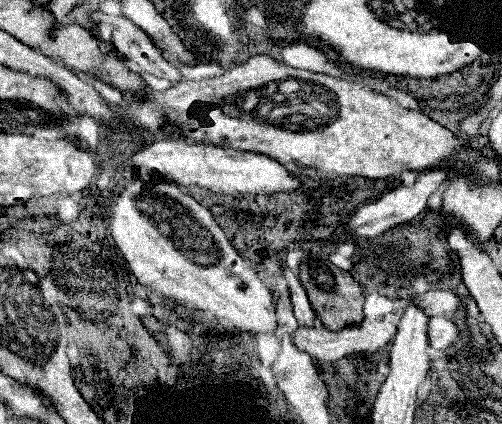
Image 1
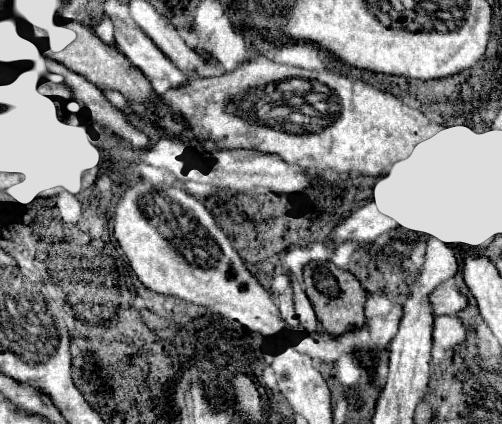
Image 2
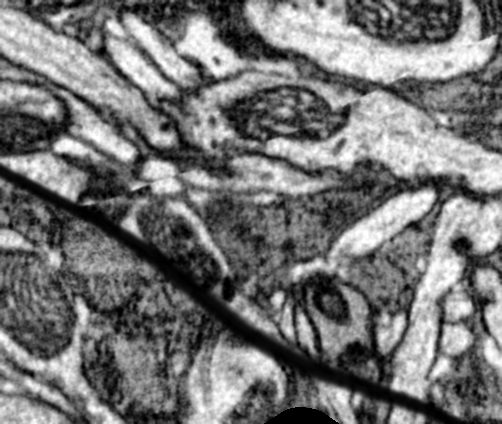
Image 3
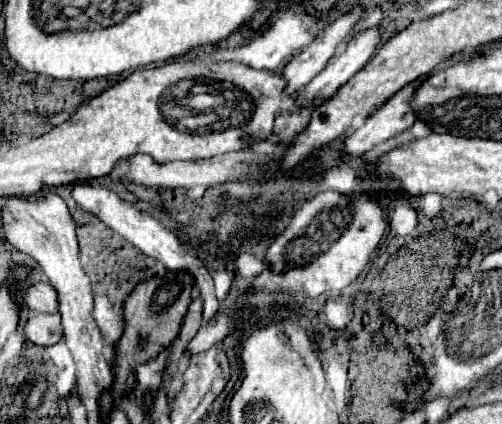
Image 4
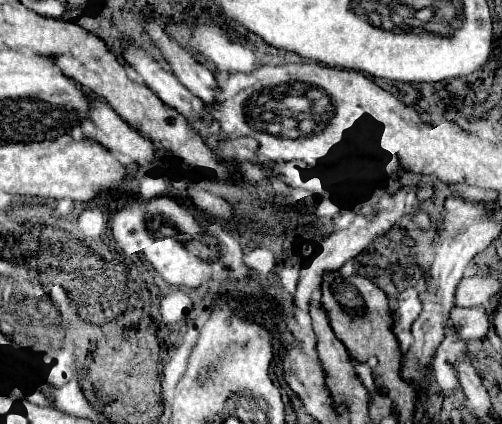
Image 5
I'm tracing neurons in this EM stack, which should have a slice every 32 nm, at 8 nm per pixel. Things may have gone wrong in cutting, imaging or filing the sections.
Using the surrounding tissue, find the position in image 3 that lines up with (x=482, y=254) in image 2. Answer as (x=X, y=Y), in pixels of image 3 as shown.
(x=486, y=259)

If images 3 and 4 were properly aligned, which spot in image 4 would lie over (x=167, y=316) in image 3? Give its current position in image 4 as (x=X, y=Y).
(x=352, y=337)

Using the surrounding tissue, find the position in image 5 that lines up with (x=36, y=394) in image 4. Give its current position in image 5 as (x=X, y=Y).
(x=473, y=390)

